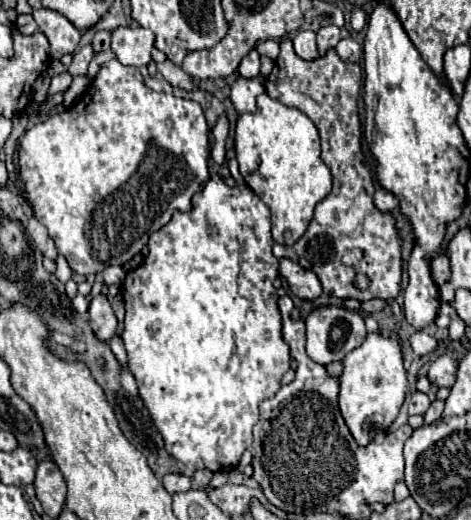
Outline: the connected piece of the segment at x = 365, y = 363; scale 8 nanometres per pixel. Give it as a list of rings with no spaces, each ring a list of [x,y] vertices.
[[[368,332],[366,340],[350,354],[342,358],[340,382],[340,412],[360,446],[366,446],[380,428],[388,428],[404,402],[408,380],[402,364],[402,344],[396,332],[382,336],[380,332]]]

